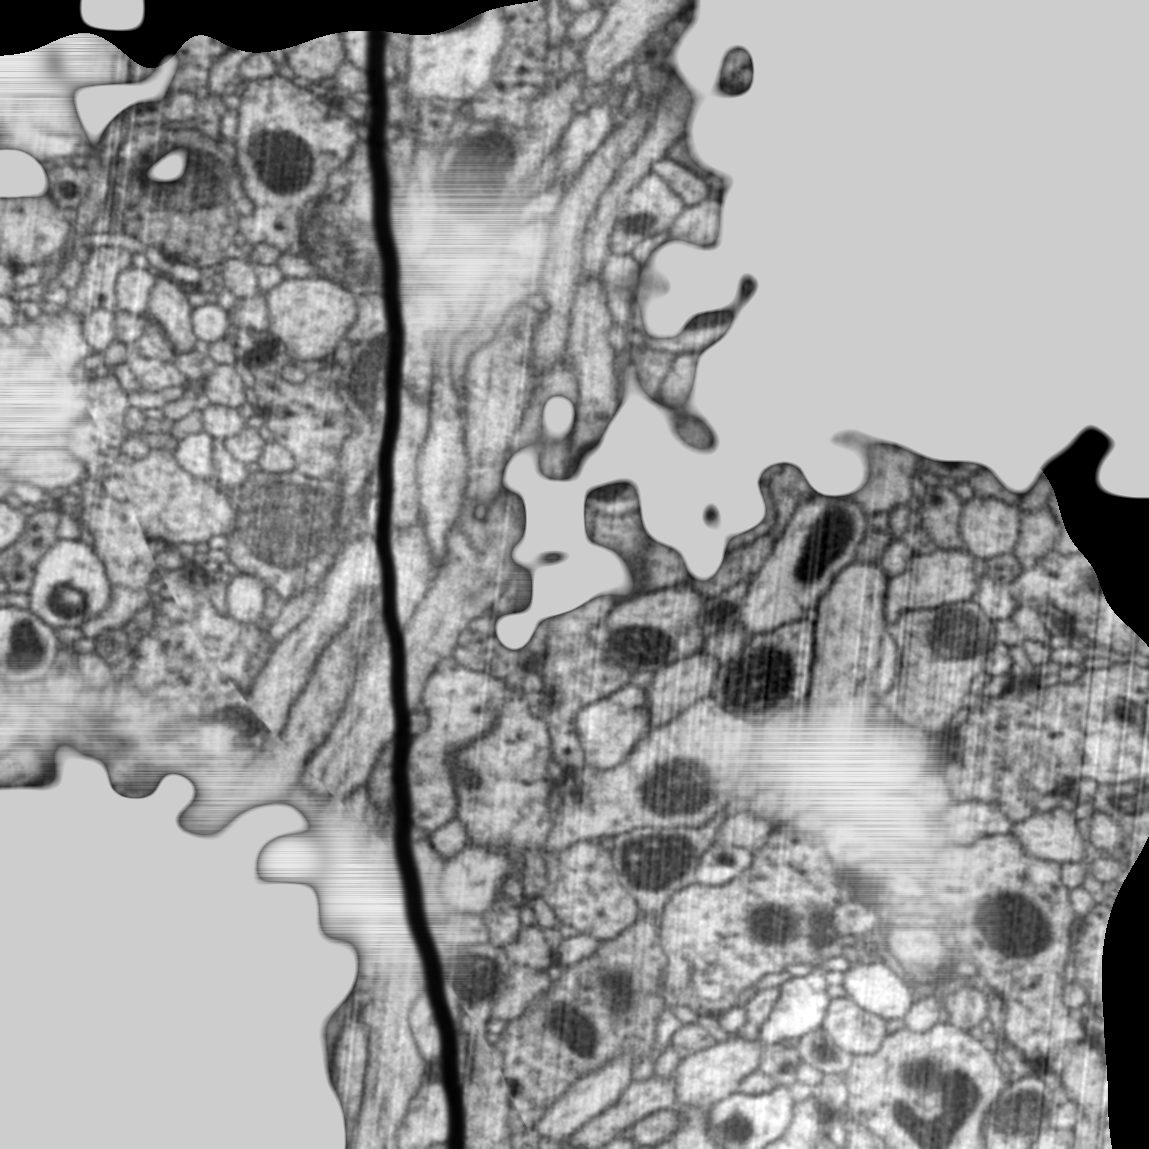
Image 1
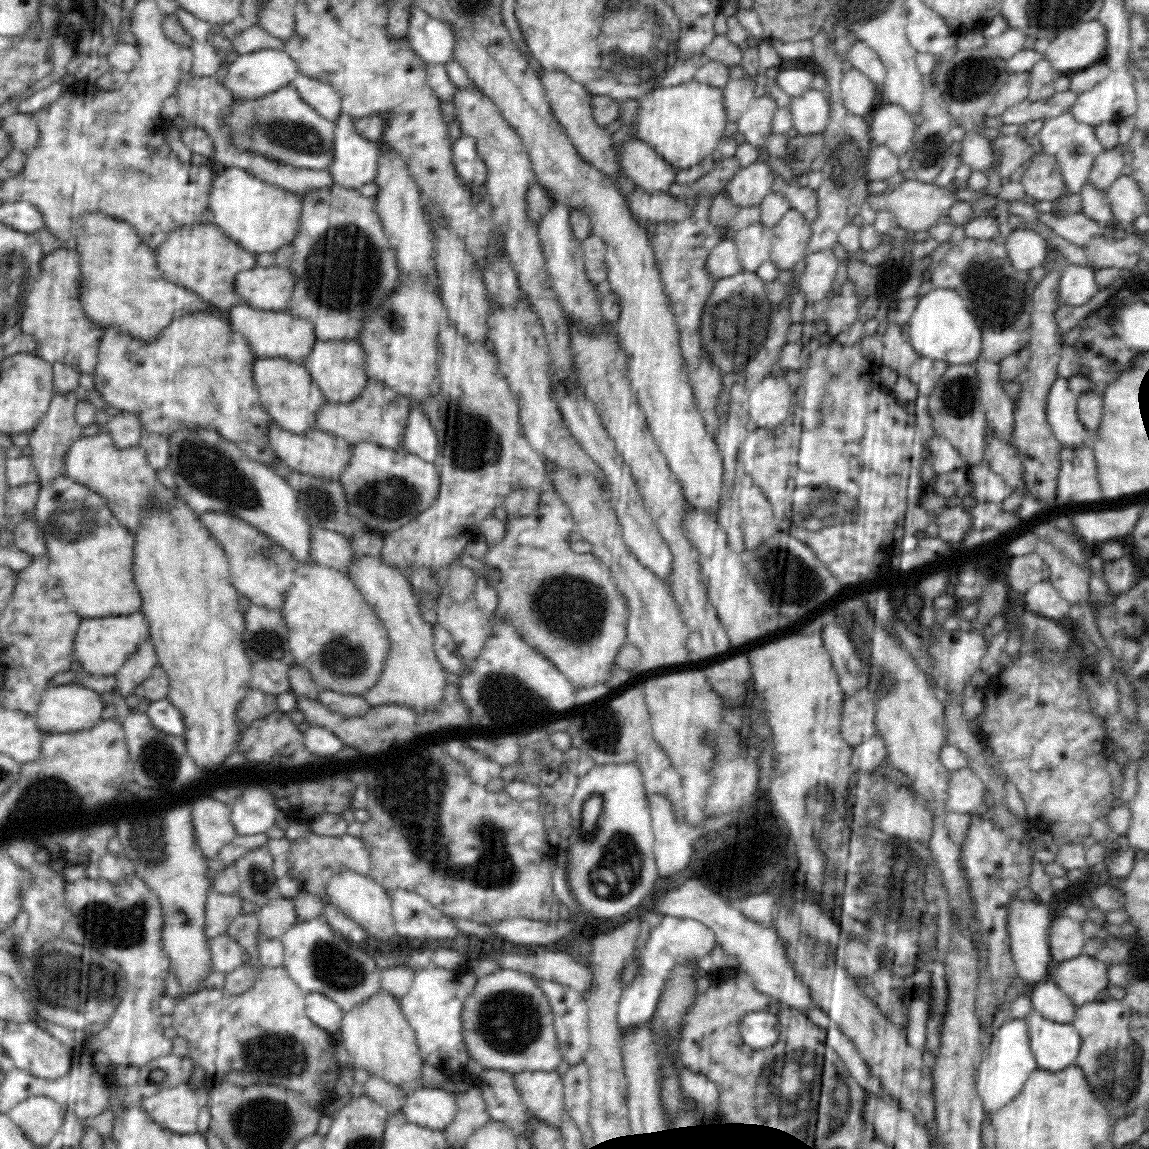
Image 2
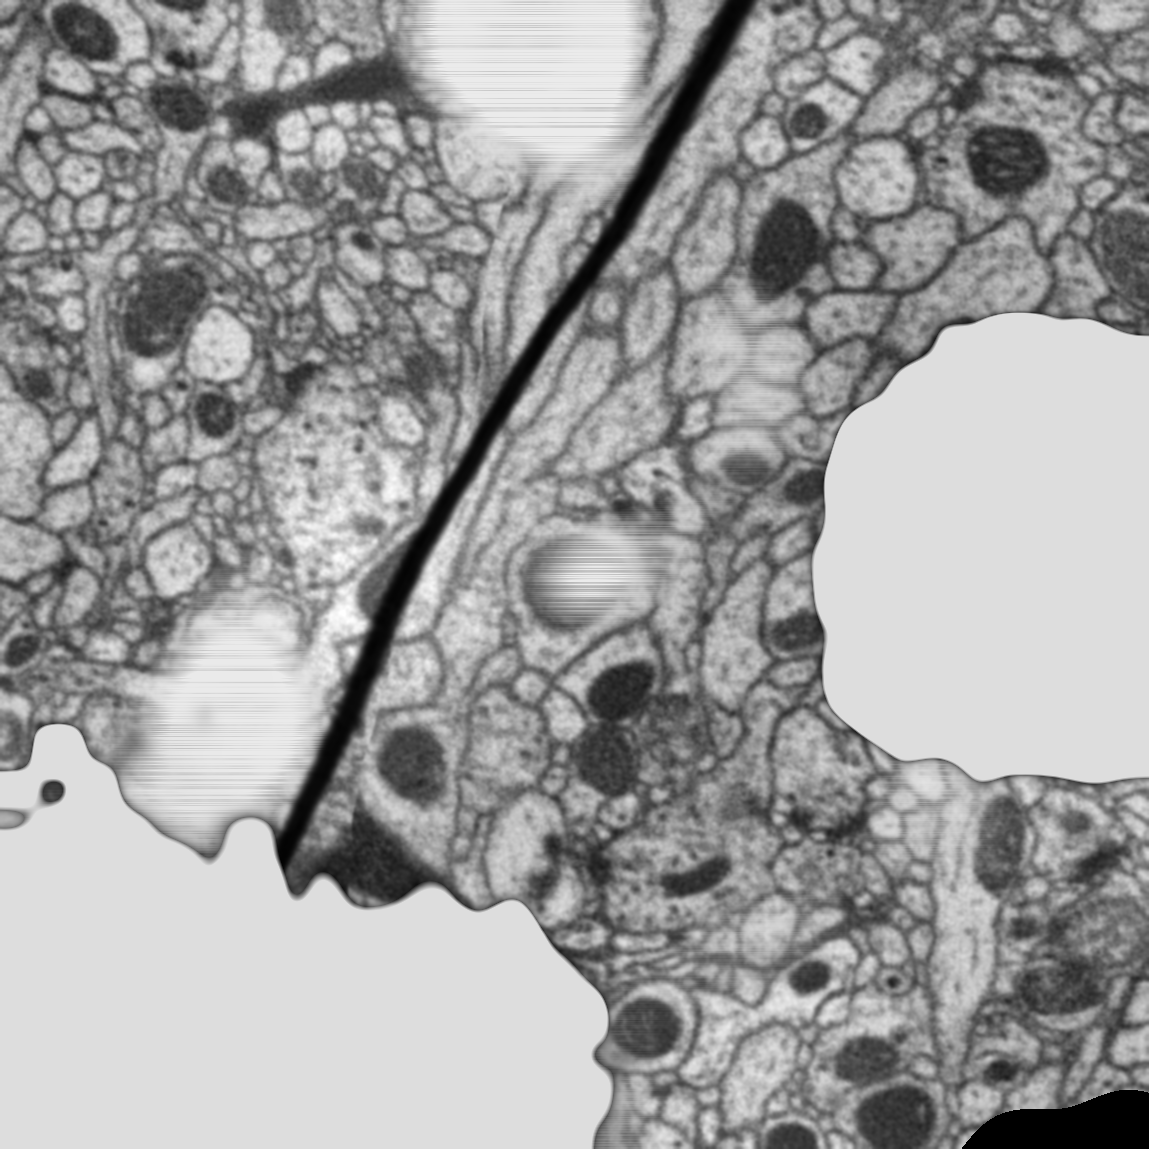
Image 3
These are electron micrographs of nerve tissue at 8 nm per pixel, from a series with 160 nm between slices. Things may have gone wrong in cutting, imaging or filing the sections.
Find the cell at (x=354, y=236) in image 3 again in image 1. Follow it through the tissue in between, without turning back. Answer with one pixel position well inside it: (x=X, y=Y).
(x=232, y=473)

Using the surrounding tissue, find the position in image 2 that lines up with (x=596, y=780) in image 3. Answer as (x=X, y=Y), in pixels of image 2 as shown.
(x=545, y=775)

